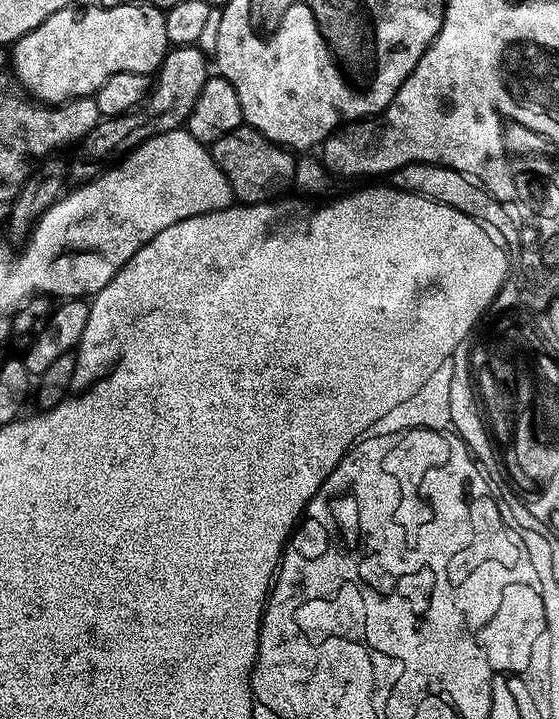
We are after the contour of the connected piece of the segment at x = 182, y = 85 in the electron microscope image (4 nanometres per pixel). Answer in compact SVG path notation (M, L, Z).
M172 48L160 63L154 83L143 103L120 116L102 118L88 131L87 136L75 145L76 157L71 157L70 160L71 179L73 176L77 185L87 184L108 171L113 164L123 160L129 152L141 148L150 138L183 129L209 75L210 60L201 48Z

